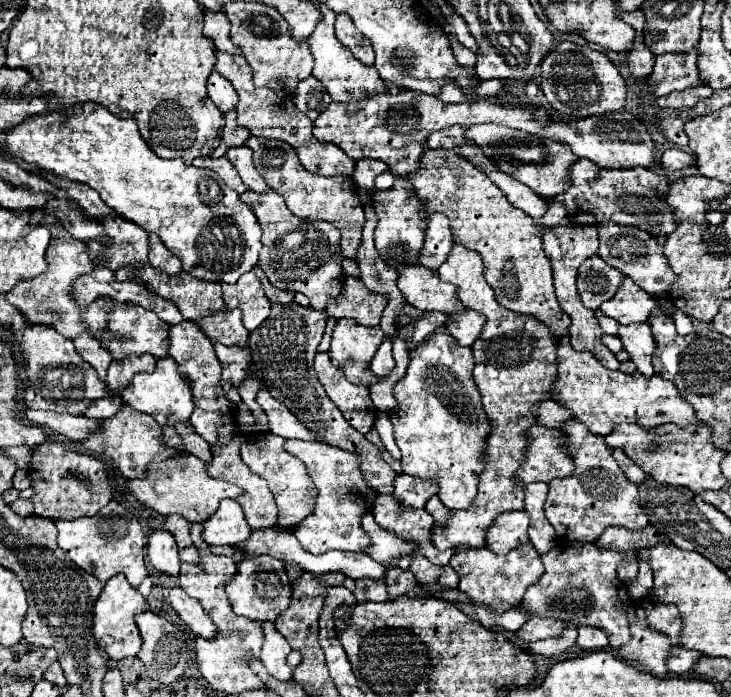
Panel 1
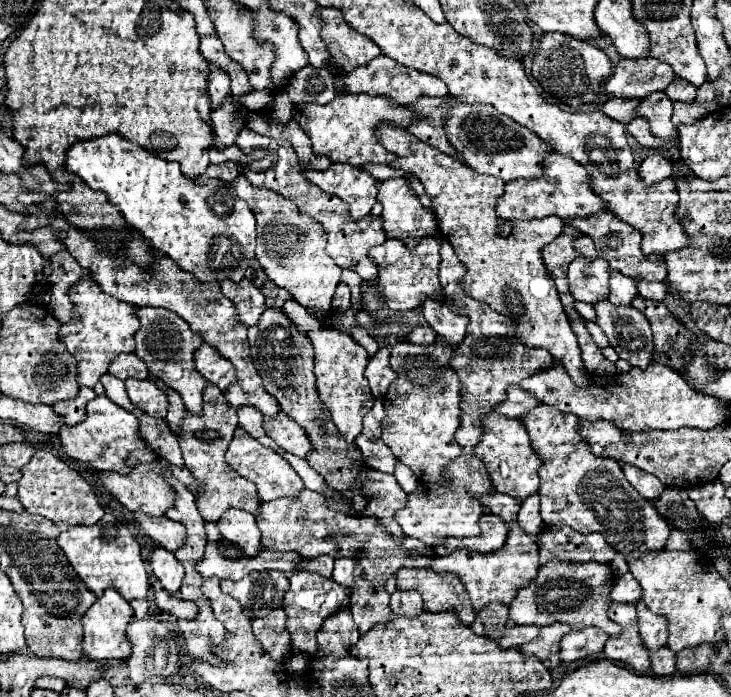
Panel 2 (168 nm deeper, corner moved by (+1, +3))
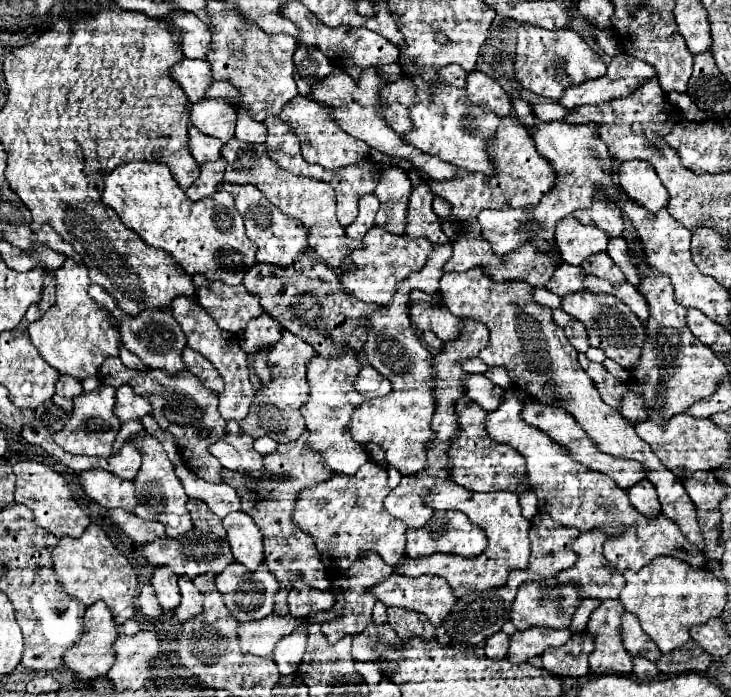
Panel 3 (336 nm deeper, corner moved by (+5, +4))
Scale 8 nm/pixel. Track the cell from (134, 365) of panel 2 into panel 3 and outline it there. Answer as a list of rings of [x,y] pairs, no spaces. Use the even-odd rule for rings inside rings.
[[[120,357],[106,359],[100,367],[98,377],[106,385],[120,387],[122,383],[126,383],[126,385],[134,387],[136,393],[144,393],[144,397],[150,399],[150,403],[152,403],[152,417],[158,419],[158,425],[162,429],[166,429],[168,433],[174,435],[176,445],[180,447],[180,457],[182,457],[184,465],[196,477],[200,477],[208,483],[224,483],[224,479],[220,475],[222,465],[218,463],[218,459],[212,457],[208,447],[226,435],[226,421],[222,419],[222,415],[216,409],[218,395],[208,391],[208,387],[204,387],[198,377],[194,377],[190,371],[188,371],[188,375],[170,377],[170,375],[164,375],[164,371],[156,371],[156,369],[148,369],[148,371],[128,369],[120,361]]]

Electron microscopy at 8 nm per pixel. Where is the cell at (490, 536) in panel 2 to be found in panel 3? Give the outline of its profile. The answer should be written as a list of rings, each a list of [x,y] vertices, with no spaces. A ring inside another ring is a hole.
[[[438,511],[432,517],[432,523],[428,523],[428,527],[408,529],[406,533],[406,555],[408,557],[426,557],[432,553],[454,553],[454,555],[464,555],[464,557],[476,557],[486,547],[488,547],[486,533],[460,511]]]

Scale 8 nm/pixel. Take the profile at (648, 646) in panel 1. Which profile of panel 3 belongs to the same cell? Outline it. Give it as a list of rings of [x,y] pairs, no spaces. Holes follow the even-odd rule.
[[[604,599],[600,607],[590,615],[586,631],[596,639],[596,647],[590,655],[590,673],[630,675],[632,655],[624,649],[620,635],[620,619],[624,607],[618,599]]]

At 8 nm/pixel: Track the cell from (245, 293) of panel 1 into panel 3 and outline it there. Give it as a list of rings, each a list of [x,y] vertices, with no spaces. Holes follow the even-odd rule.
[[[220,281],[210,283],[208,289],[200,291],[198,295],[200,305],[216,317],[216,323],[224,331],[232,331],[240,335],[248,321],[262,315],[262,307],[256,299],[256,295],[248,293],[244,285],[226,285]]]

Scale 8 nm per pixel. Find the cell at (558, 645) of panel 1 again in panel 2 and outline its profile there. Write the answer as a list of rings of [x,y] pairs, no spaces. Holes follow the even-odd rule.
[[[552,624],[552,626],[544,626],[540,628],[536,640],[528,642],[528,644],[522,644],[518,650],[522,654],[528,654],[528,656],[536,656],[538,660],[548,660],[550,656],[558,654],[558,648],[560,648],[560,638],[564,634],[568,634],[572,628],[568,628],[568,624]]]

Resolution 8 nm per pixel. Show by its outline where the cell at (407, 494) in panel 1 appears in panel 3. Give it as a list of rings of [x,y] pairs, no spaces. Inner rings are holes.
[[[368,461],[356,475],[336,473],[328,483],[304,489],[296,501],[294,523],[314,537],[326,569],[348,569],[364,553],[378,553],[394,567],[404,557],[406,527],[384,511],[384,497],[388,493],[386,469]]]

